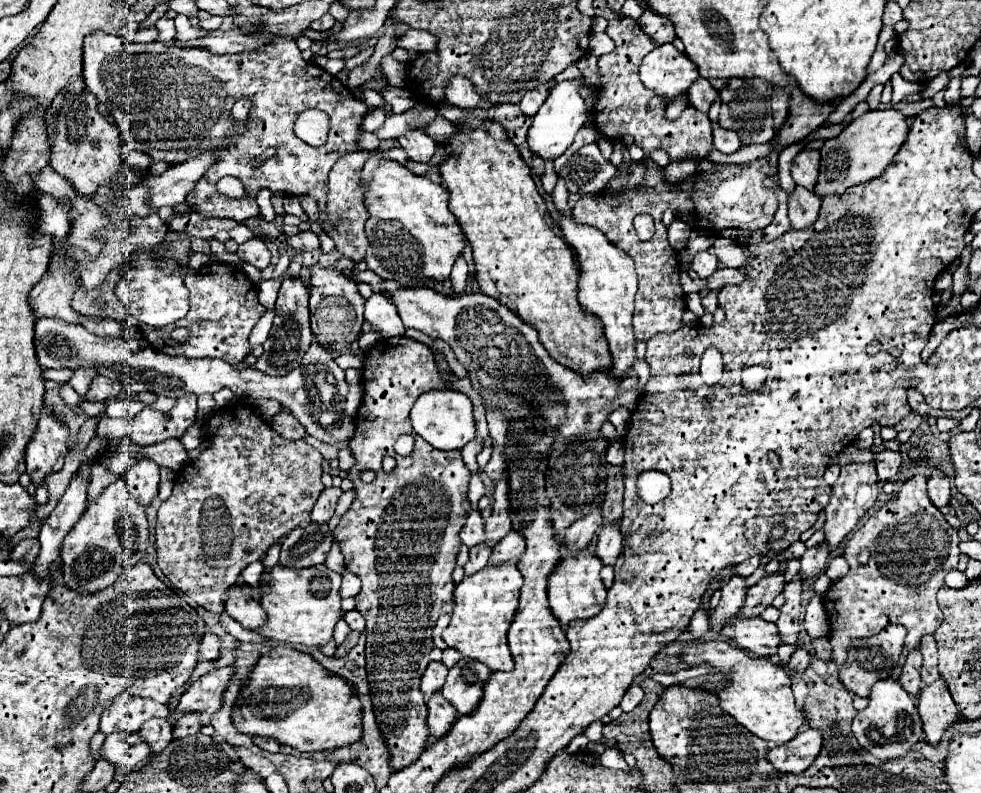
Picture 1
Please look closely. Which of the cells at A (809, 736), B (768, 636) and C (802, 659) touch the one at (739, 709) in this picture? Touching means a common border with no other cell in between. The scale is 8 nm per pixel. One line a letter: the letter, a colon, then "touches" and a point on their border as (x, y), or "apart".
A: touches (785, 743)
B: touches (757, 657)
C: touches (788, 672)

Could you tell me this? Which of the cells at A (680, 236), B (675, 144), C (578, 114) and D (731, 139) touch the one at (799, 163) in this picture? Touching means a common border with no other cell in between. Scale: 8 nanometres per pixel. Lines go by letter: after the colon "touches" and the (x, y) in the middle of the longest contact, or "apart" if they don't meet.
A: apart
B: apart
C: apart
D: apart

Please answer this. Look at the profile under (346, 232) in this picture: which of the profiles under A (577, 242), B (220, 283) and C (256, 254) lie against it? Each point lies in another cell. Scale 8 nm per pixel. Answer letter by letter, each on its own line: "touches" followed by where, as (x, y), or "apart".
A: apart
B: apart
C: apart

